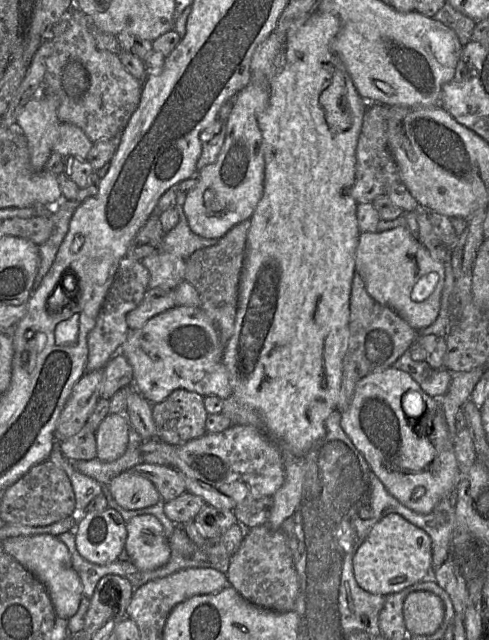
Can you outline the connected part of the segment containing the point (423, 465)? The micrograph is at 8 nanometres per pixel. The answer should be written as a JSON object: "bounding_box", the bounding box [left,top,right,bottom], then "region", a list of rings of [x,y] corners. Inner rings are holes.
{"bounding_box":[341,367,461,514],"region":[[[389,367],[380,372],[368,374],[359,380],[349,407],[341,414],[343,431],[363,455],[372,472],[401,504],[420,514],[431,513],[442,500],[451,496],[461,476],[455,452],[444,449],[443,446],[435,446],[435,441],[430,440],[436,412],[440,412],[440,415],[445,418],[440,400],[426,394],[409,373]],[[409,392],[417,392],[427,400],[432,424],[425,423],[425,420],[421,419],[423,415],[417,419],[407,416],[402,401],[405,394]]]}

